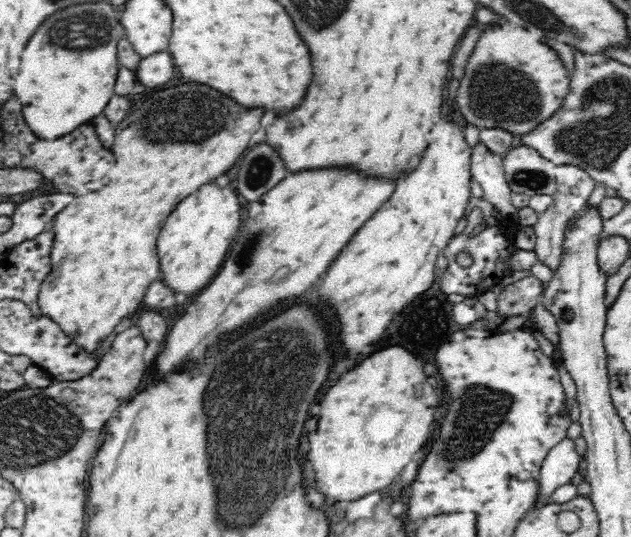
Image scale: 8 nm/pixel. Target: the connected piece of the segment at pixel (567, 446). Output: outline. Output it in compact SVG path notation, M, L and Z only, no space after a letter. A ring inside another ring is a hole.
M568 438L548 451L540 468L539 500L571 481L579 470L579 459L574 441Z

